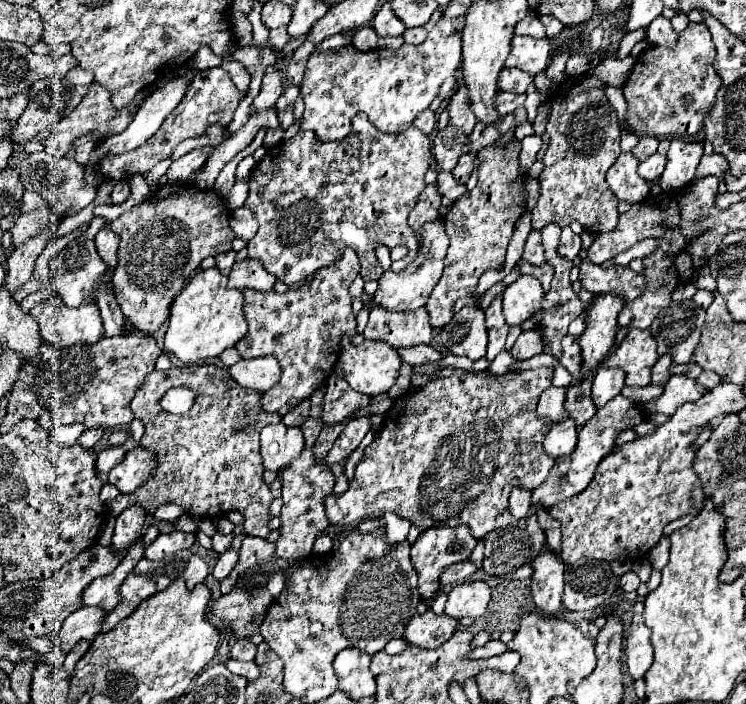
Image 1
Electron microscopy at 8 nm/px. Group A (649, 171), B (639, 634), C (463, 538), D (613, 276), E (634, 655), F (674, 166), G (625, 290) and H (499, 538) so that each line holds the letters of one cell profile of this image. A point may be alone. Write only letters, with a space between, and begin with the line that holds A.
A
B E
C
D G
F
H

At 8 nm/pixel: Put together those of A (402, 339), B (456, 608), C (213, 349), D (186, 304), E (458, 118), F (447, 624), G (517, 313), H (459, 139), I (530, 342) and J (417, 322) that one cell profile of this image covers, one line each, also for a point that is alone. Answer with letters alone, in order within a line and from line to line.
A J
B
C D
E
F
G
H
I

